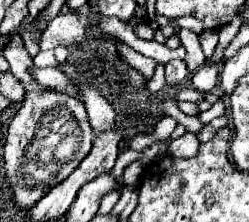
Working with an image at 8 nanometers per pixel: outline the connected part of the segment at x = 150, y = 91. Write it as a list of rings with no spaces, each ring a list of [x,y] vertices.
[[[157,64],[157,70],[155,70],[157,74],[147,82],[147,100],[151,102],[151,98],[165,86],[165,78],[163,78],[163,64]]]

